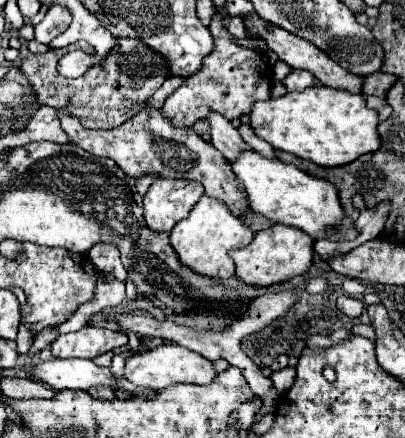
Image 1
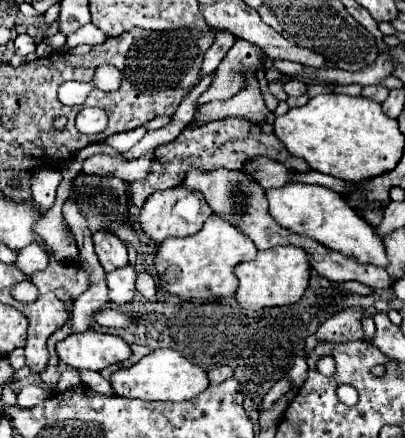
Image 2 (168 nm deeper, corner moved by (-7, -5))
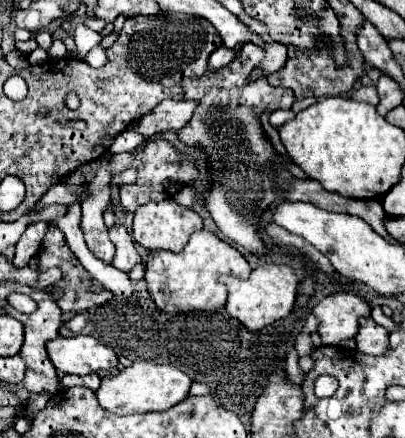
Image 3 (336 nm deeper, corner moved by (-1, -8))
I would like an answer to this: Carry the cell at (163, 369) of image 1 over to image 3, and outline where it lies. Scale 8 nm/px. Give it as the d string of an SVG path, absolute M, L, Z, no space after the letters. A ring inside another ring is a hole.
M138 360L132 366L124 368L114 376L102 378L100 388L96 390L96 398L102 408L114 414L134 414L134 412L162 412L184 400L190 392L192 380L188 374L170 364L156 364L148 360Z

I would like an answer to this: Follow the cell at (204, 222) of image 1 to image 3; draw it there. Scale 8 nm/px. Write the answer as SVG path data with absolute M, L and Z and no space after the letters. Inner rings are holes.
M198 230L190 236L188 244L176 254L170 250L152 250L146 258L146 284L150 298L160 310L166 312L192 312L192 310L218 310L226 304L224 276L232 274L238 278L250 276L250 264L238 248L220 240L208 230Z

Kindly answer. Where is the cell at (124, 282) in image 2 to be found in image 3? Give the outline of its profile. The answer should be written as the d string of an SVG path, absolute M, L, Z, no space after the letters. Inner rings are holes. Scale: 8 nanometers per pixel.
M118 224L112 226L110 228L110 240L116 246L116 256L114 256L114 262L112 262L114 268L118 268L120 272L130 272L136 264L140 264L140 254L134 248L134 242L128 236L124 226L118 226Z

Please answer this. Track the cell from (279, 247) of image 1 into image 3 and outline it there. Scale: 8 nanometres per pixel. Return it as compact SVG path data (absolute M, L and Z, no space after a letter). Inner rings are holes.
M266 264L252 270L248 280L240 280L236 276L226 276L228 286L228 302L226 312L246 324L246 328L264 328L266 324L280 320L288 316L296 302L296 288L298 288L298 276L294 270L286 264Z

